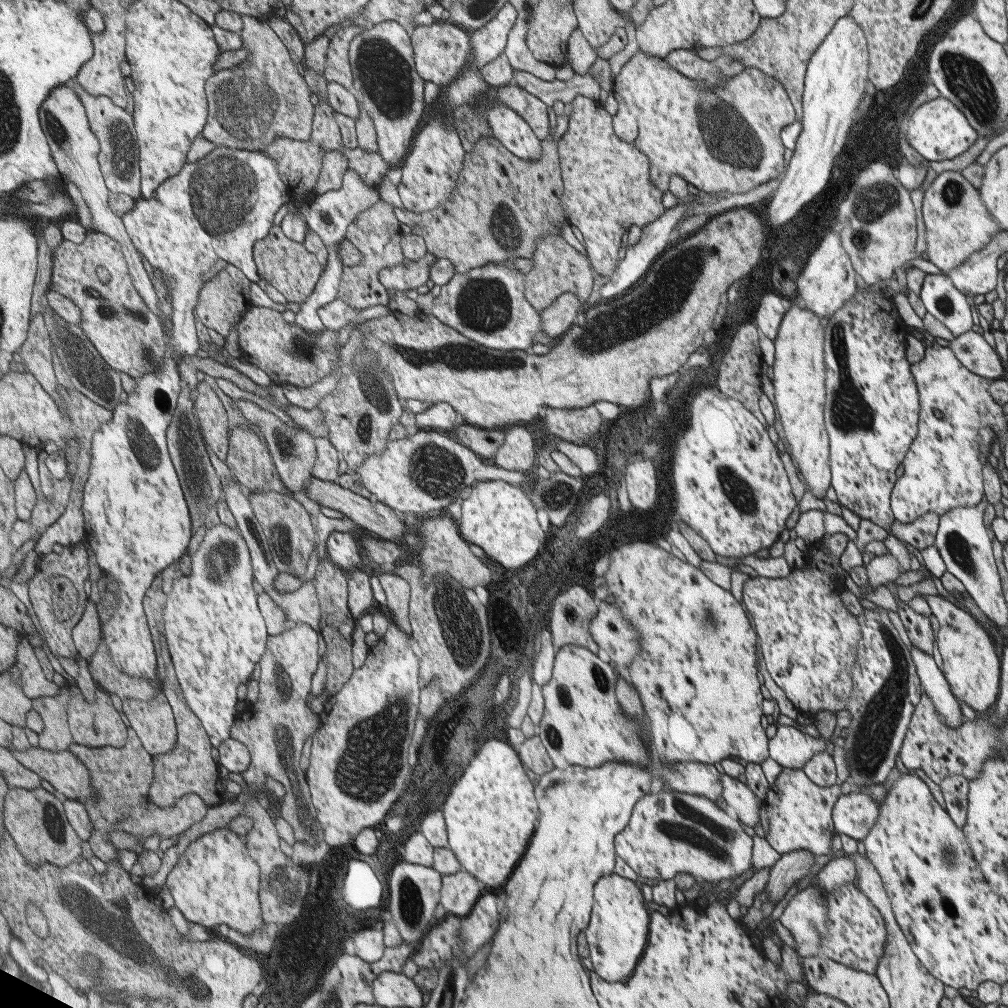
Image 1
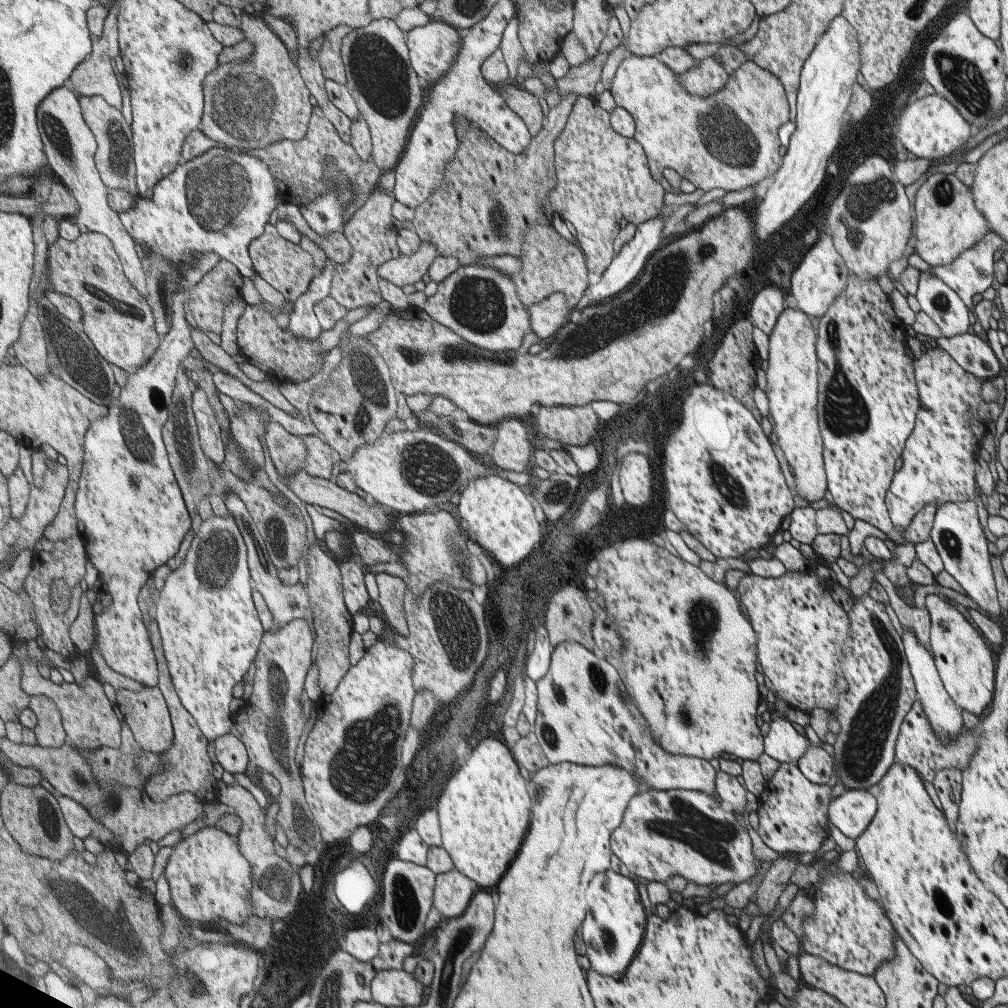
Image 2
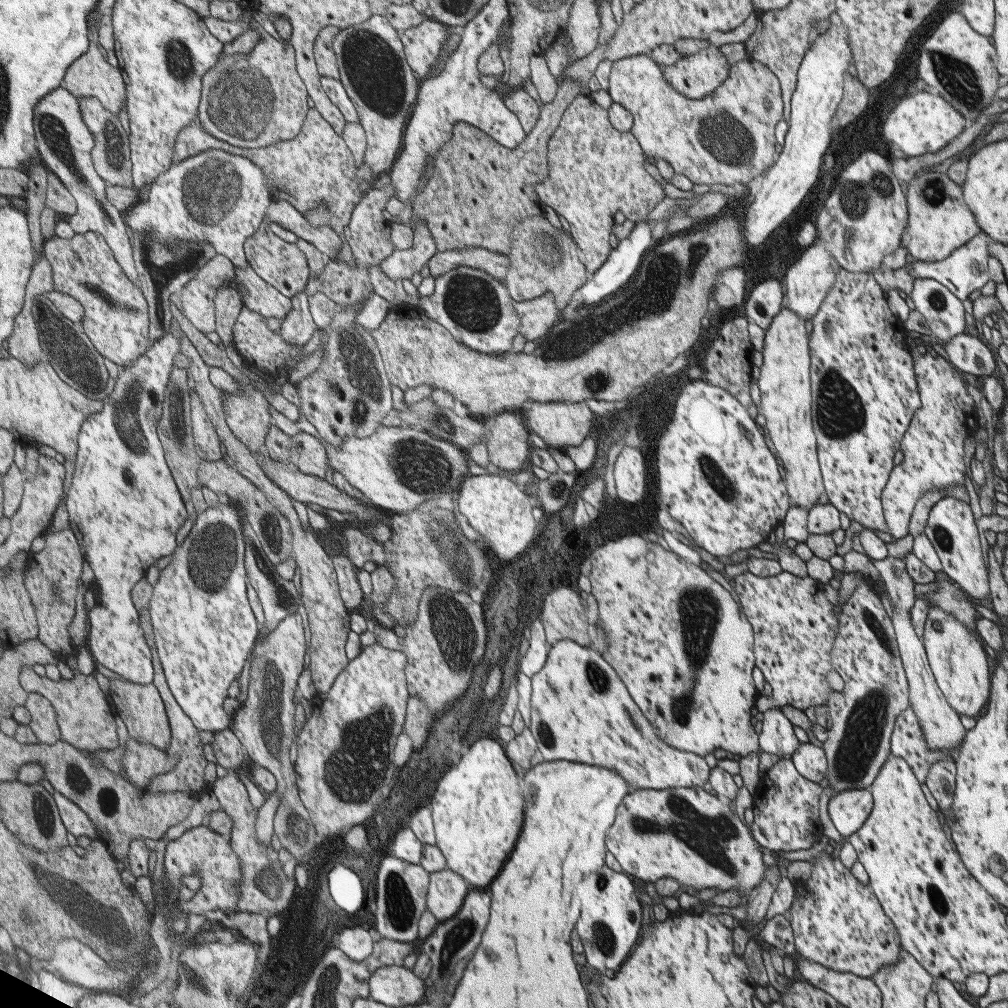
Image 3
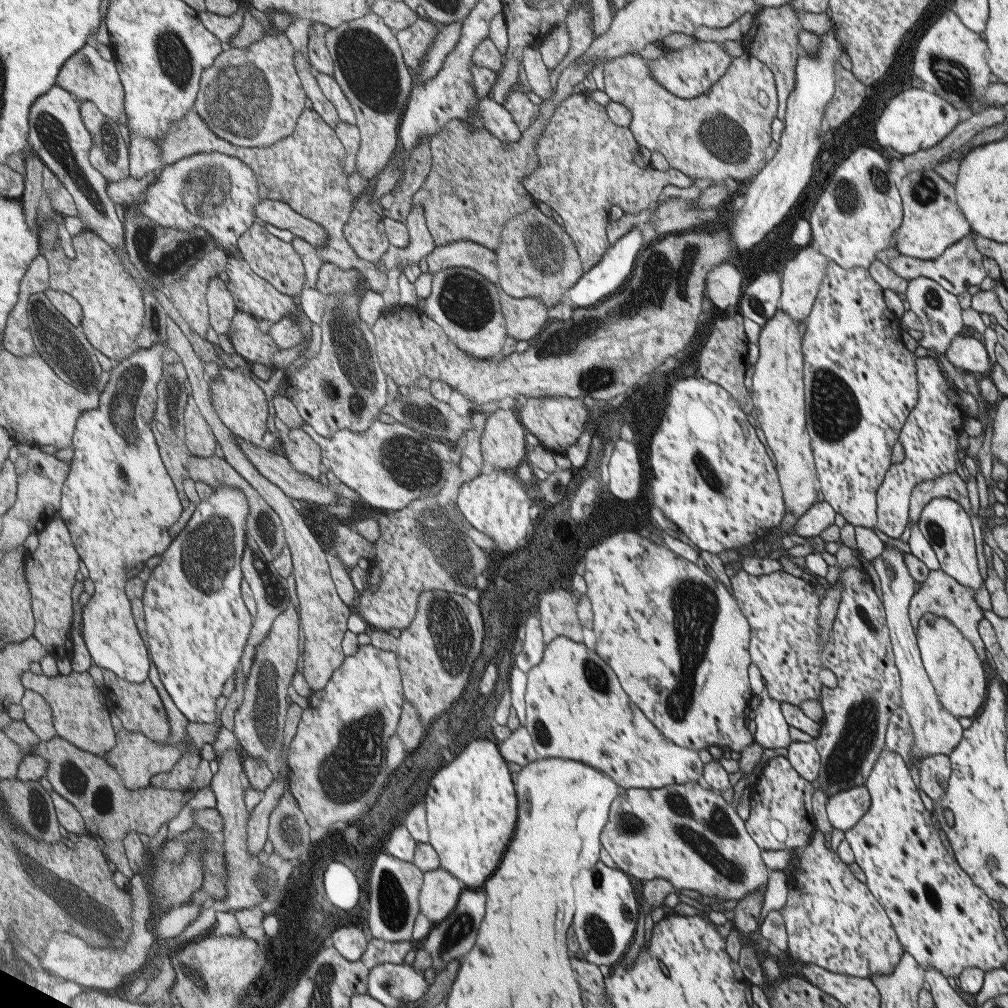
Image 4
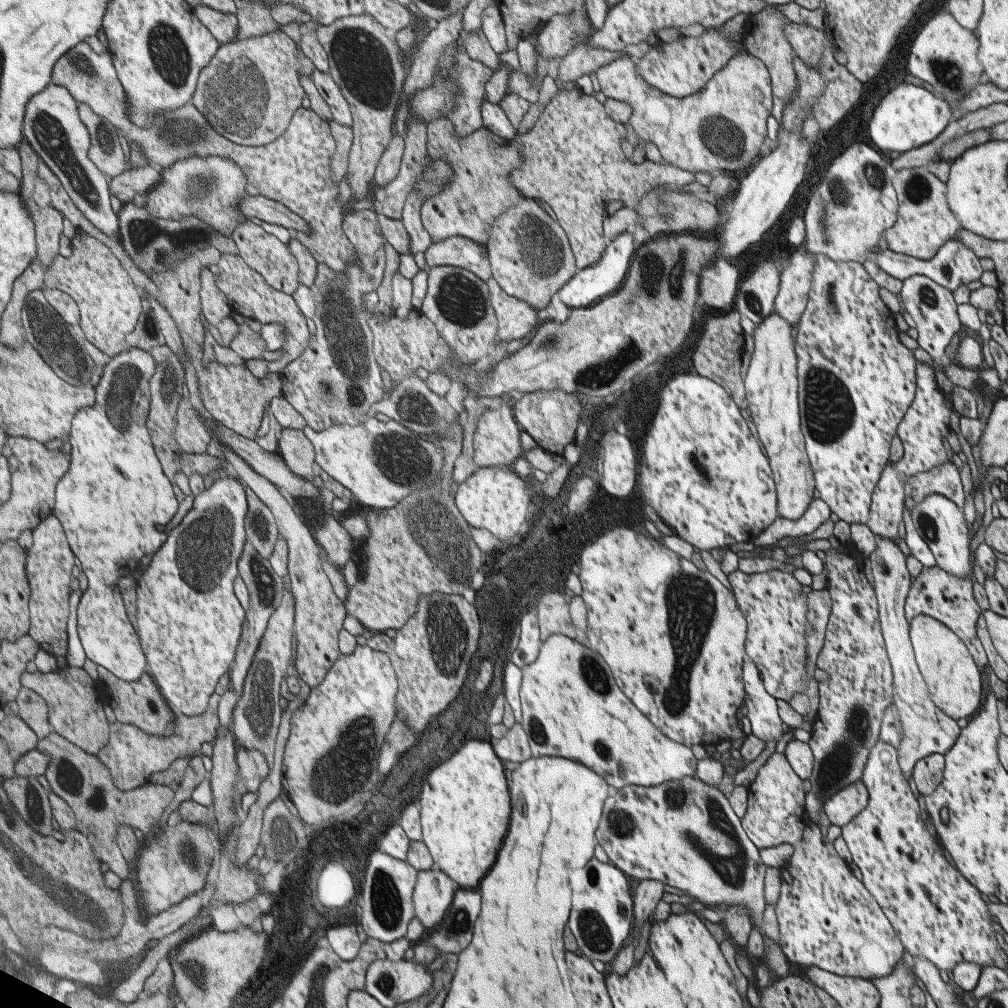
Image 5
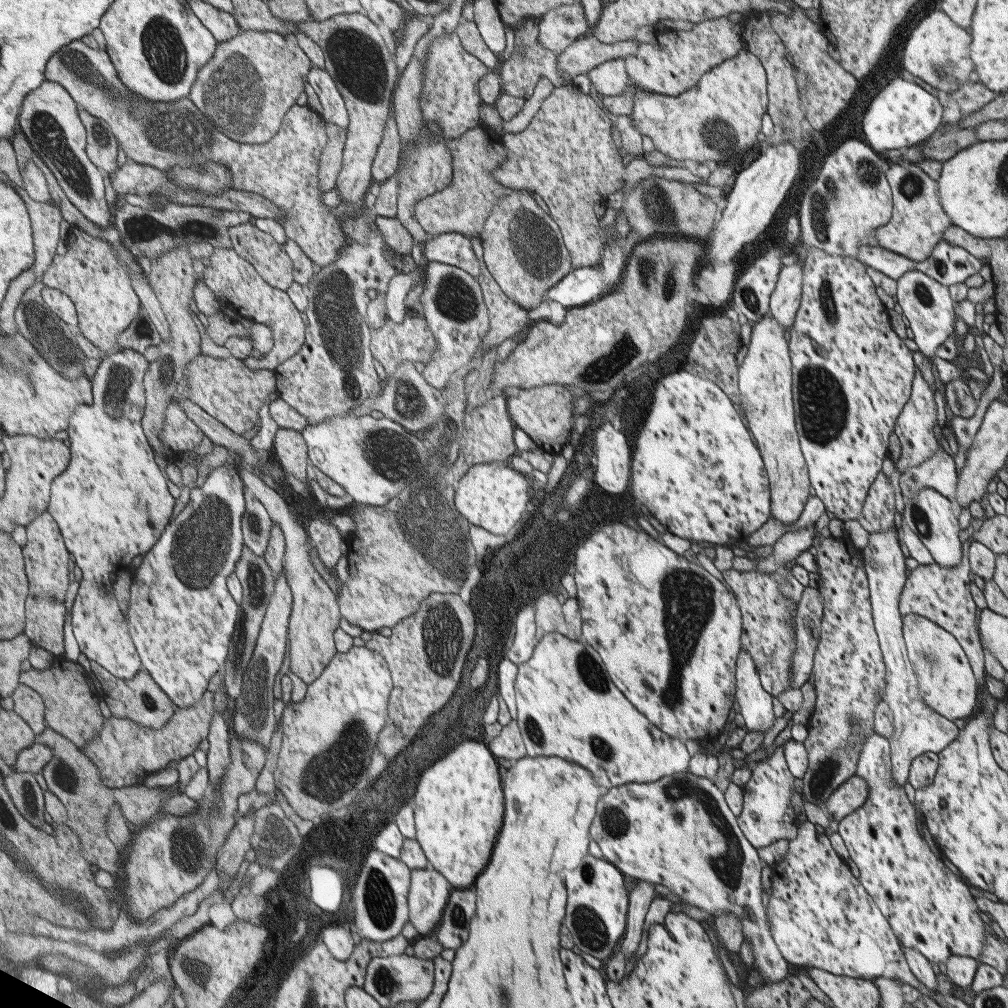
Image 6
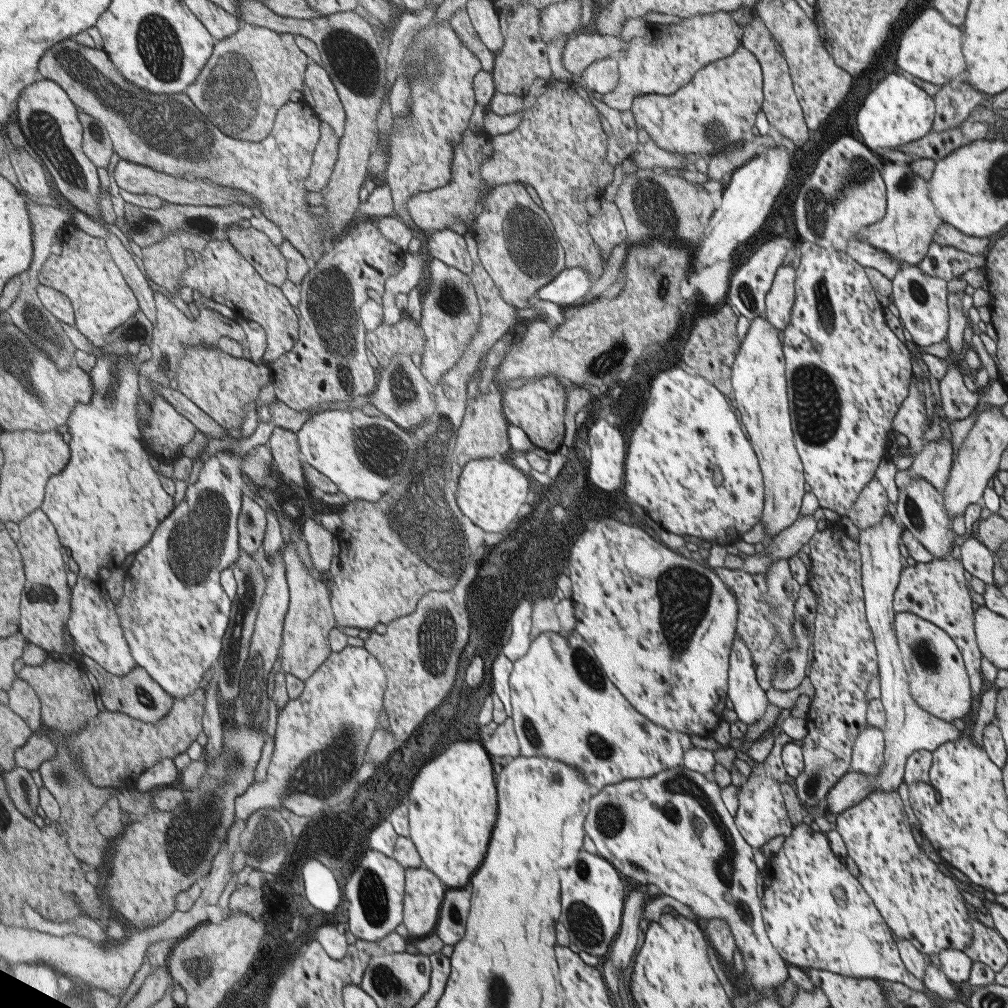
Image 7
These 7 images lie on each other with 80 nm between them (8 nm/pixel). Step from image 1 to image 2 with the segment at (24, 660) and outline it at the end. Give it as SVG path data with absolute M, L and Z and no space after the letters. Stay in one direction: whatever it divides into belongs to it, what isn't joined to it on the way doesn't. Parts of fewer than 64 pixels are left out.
M25 660L22 664L22 690L31 696L52 698L58 704L68 734L68 743L73 746L79 749L98 749L105 745L119 748L123 744L121 718L117 716L113 702L109 702L109 698L104 696L105 688L96 675L88 676L84 686L64 681L59 685L45 678L35 661Z

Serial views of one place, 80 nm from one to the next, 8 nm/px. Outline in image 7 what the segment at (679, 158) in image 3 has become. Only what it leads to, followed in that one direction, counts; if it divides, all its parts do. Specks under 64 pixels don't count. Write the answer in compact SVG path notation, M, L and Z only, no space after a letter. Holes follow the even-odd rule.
M740 44L730 56L700 69L689 83L673 94L635 97L630 111L637 128L644 130L659 148L679 154L706 154L707 157L725 146L751 138L762 102L760 66L753 54ZM610 56L588 65L579 75L583 78L589 90L604 95L611 92L618 83L618 71L616 68L615 59Z

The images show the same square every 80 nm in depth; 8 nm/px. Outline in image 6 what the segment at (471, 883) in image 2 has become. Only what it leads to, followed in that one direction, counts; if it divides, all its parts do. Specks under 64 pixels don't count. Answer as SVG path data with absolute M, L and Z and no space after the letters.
M434 868L412 869L409 906L410 922L419 934L435 930L443 922L451 893L457 888Z

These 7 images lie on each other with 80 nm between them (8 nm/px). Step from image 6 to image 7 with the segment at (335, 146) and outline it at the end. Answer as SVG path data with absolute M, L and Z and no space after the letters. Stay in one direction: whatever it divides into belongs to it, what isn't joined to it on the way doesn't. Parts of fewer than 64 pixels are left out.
M327 123L321 124L321 140L316 148L311 174L306 186L311 192L321 192L329 183L339 160L341 138Z

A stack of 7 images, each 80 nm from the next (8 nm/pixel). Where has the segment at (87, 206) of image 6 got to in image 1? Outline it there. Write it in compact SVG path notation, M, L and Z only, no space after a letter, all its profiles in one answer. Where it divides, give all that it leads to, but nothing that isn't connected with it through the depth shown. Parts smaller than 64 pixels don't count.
M68 84L54 88L54 92L47 97L43 103L44 109L39 110L39 116L43 118L43 126L47 126L47 138L51 138L51 150L54 157L58 159L60 171L65 181L73 182L79 188L83 200L91 212L93 229L97 232L108 234L111 238L122 244L124 255L130 266L130 276L134 280L134 285L143 295L152 311L159 317L162 316L160 300L151 280L149 268L145 265L145 260L137 247L134 245L128 230L126 229L122 217L117 216L111 206L109 206L109 188L105 184L105 178L101 174L99 166L99 153L102 146L98 136L94 134L90 126L89 115L82 99L79 98Z

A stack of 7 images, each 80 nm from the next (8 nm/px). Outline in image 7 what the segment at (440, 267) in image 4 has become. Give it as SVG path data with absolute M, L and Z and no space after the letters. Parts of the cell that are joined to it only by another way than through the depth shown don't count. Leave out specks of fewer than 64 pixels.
M450 229L436 231L423 239L423 247L432 259L446 262L469 275L475 269L475 262L469 254L463 235Z

